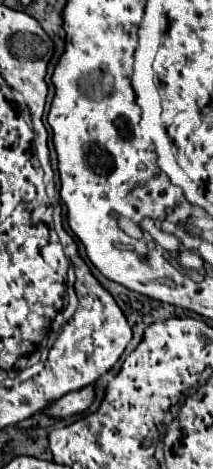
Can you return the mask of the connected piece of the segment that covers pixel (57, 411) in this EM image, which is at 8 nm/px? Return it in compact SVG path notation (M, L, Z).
M84 387L80 391L74 393L66 393L62 399L56 399L56 403L52 403L52 407L48 407L48 411L42 411L48 417L54 419L64 419L76 413L84 413L94 399L94 387Z

